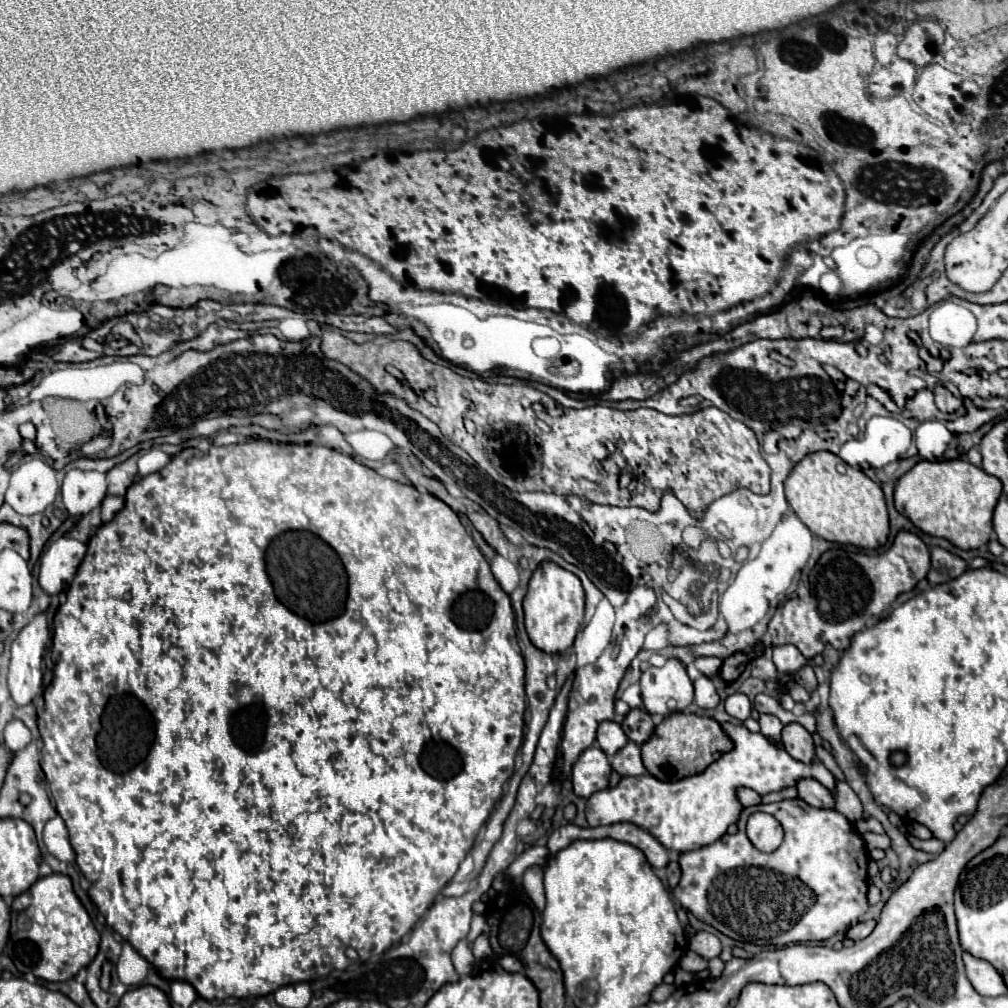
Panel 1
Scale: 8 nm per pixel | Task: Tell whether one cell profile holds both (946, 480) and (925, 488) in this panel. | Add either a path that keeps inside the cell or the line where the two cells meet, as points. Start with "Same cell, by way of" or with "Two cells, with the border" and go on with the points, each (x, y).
Same cell, by way of (936, 480)

